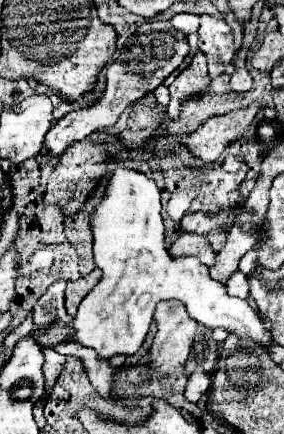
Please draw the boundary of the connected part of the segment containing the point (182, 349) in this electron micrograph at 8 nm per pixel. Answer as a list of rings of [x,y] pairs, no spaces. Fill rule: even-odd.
[[[177,299],[157,303],[155,321],[159,329],[149,351],[151,367],[155,367],[159,375],[167,375],[171,369],[185,363],[198,323],[189,317],[185,305]]]

